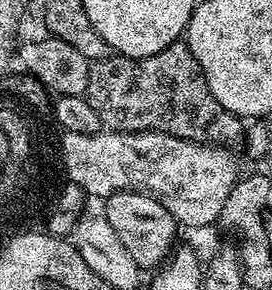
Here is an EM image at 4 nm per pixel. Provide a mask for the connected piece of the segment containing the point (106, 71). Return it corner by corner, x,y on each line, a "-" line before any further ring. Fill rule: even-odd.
178,40
167,48
155,52
146,58
123,58
110,56
100,58
89,67
87,76
87,88
84,98
99,112
99,120
105,130
120,130
122,134
134,134
140,130
158,130
164,134
170,134
176,138
185,138
188,142
203,142
216,144
220,147
228,147
228,142
242,141
242,119
236,114
227,112
211,96
207,88
207,80
191,52
191,48
184,41

